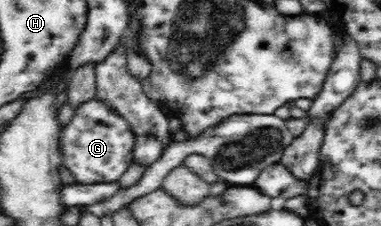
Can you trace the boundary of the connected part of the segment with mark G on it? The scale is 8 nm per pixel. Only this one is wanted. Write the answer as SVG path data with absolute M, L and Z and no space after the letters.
M96 97L79 104L68 125L64 126L60 138L60 148L64 153L63 166L81 184L118 182L119 178L133 163L133 149L136 134L128 122L112 108Z

